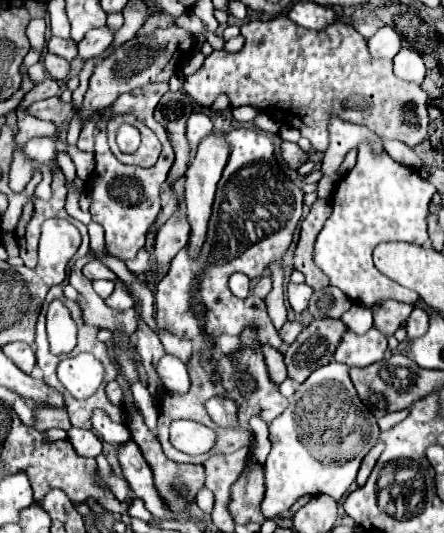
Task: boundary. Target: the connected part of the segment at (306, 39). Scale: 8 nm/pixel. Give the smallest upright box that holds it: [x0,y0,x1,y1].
[184,16,428,152]

